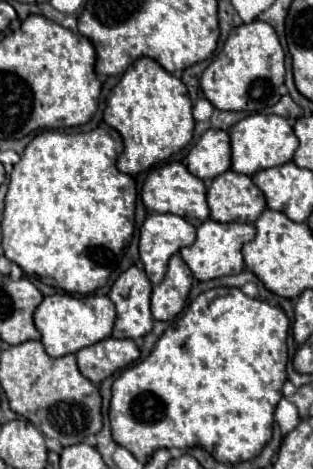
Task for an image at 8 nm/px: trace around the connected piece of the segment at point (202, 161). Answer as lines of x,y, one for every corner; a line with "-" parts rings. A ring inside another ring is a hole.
208,129
190,149
188,171
200,179
214,179
230,169
230,137
222,129

